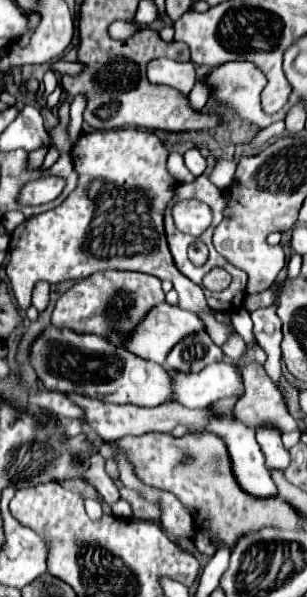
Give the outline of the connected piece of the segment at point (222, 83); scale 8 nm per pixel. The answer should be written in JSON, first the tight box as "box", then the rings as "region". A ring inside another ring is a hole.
{"box":[204,62,288,128],"region":[[[224,62],[220,66],[214,66],[204,76],[204,84],[208,86],[210,94],[214,94],[214,100],[218,104],[222,104],[228,110],[232,110],[232,114],[238,116],[242,122],[254,124],[258,128],[268,128],[276,120],[284,120],[286,114],[288,114],[288,110],[282,110],[276,116],[266,116],[262,112],[262,108],[260,108],[260,92],[266,86],[266,76],[254,62]]]}

